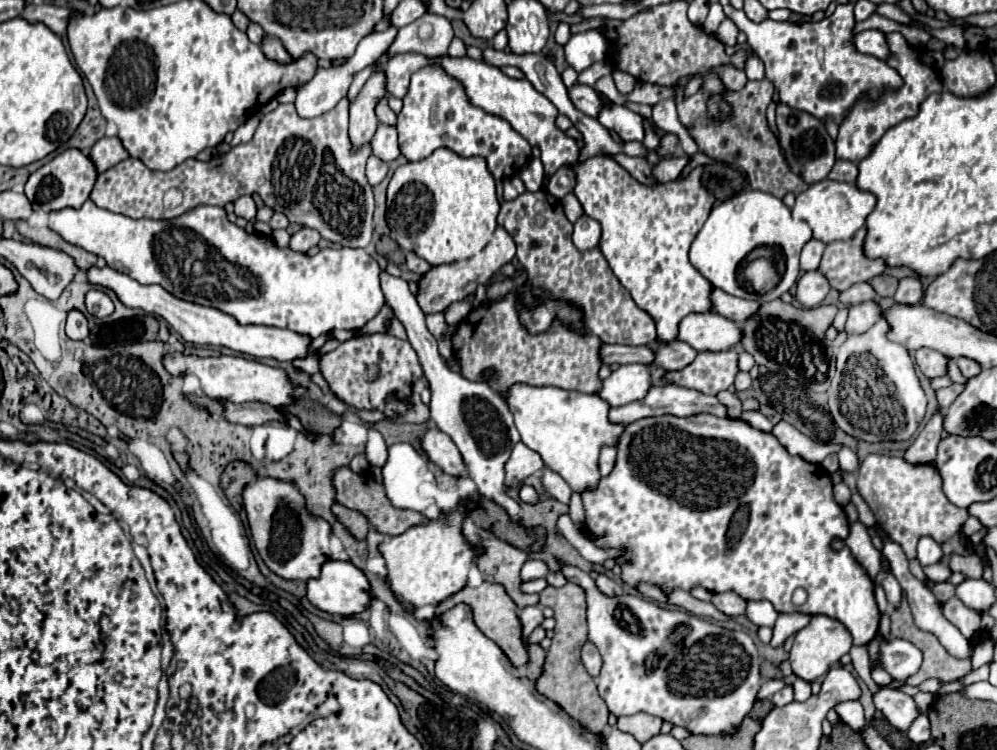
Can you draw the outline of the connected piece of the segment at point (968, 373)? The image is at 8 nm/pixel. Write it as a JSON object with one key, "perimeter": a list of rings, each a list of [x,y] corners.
{"perimeter":[[[959,358],[957,364],[959,364],[961,374],[963,374],[965,378],[973,378],[975,374],[981,372],[981,366],[979,366],[975,360],[971,360],[971,358]]]}

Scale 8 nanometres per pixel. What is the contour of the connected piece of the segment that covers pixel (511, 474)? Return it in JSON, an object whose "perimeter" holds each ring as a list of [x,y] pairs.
{"perimeter":[[[519,442],[509,460],[505,462],[505,486],[507,488],[517,488],[523,484],[523,480],[535,472],[539,472],[543,468],[543,460],[539,458],[539,454],[535,454],[531,448],[523,446],[523,442]]]}

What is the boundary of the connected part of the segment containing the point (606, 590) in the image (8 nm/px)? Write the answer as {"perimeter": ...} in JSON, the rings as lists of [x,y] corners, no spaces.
{"perimeter":[[[599,574],[599,578],[597,578],[597,588],[599,588],[605,596],[621,596],[621,594],[623,594],[621,586],[619,586],[615,580],[611,580],[609,576],[605,576],[605,574]]]}

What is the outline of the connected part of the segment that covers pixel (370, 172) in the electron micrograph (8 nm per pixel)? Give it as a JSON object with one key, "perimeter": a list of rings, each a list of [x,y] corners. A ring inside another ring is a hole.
{"perimeter":[[[369,156],[369,160],[367,160],[367,180],[369,180],[369,184],[377,186],[385,176],[387,176],[387,162],[383,162],[375,156]]]}

